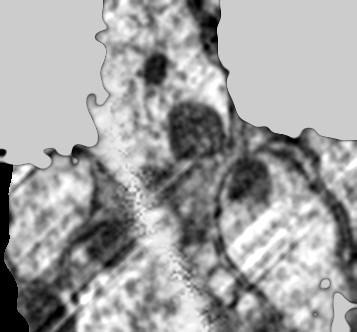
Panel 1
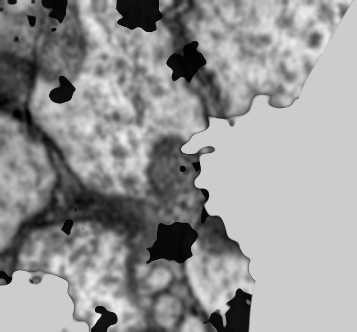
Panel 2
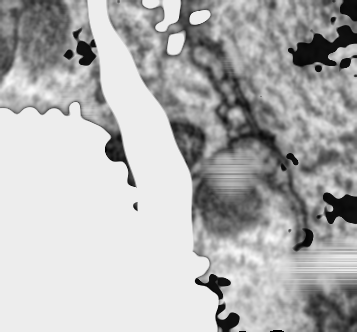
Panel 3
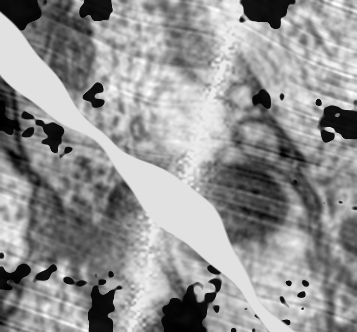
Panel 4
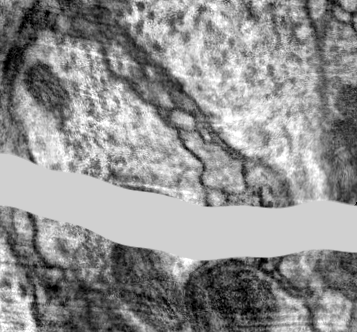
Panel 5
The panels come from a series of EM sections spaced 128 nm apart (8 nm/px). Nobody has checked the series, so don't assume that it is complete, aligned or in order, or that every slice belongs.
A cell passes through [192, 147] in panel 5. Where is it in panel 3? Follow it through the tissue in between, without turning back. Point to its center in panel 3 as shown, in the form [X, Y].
[257, 156]

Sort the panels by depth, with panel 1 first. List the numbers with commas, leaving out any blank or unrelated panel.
1, 2, 3, 4, 5

